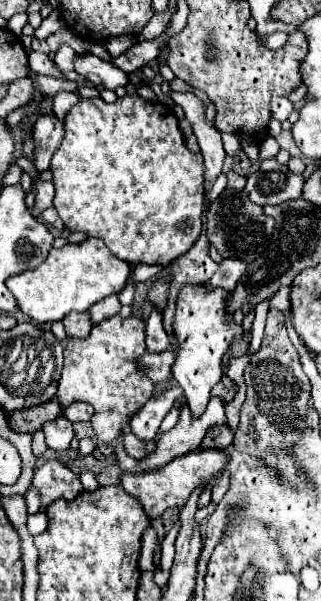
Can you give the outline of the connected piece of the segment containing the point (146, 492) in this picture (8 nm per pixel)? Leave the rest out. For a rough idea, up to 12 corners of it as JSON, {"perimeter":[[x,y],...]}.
{"perimeter":[[197,449],[159,471],[121,475],[149,521],[183,507],[225,471],[225,449]]}

